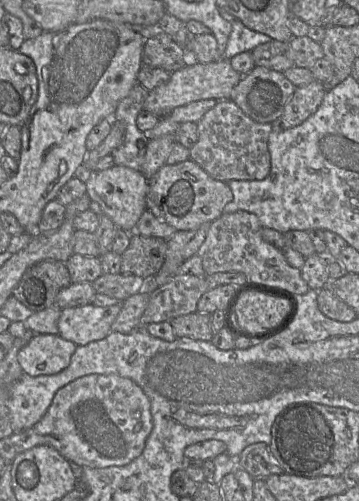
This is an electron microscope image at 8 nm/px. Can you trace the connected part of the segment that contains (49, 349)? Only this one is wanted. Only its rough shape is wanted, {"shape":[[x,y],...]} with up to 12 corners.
{"shape":[[35,334],[18,353],[30,376],[54,375],[77,345],[58,334]]}

